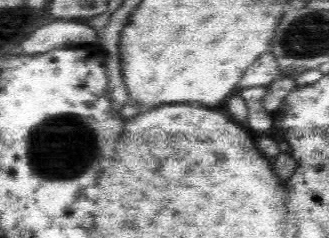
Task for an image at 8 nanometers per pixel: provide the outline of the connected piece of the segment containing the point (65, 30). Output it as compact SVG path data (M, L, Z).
M53 19L21 42L19 54L36 56L62 47L97 44L97 34L81 20Z

